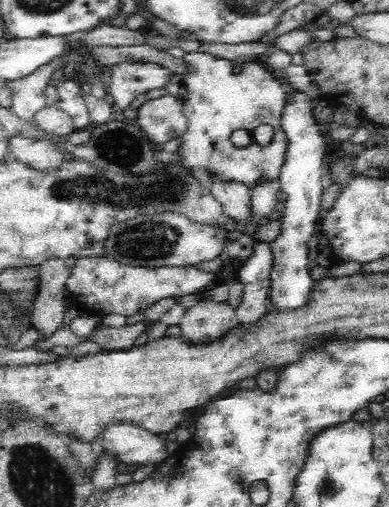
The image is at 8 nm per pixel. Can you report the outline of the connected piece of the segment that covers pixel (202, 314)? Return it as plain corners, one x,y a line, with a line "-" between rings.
199,300
179,321
181,339
193,347
209,346
235,328
234,314
235,309
226,302

